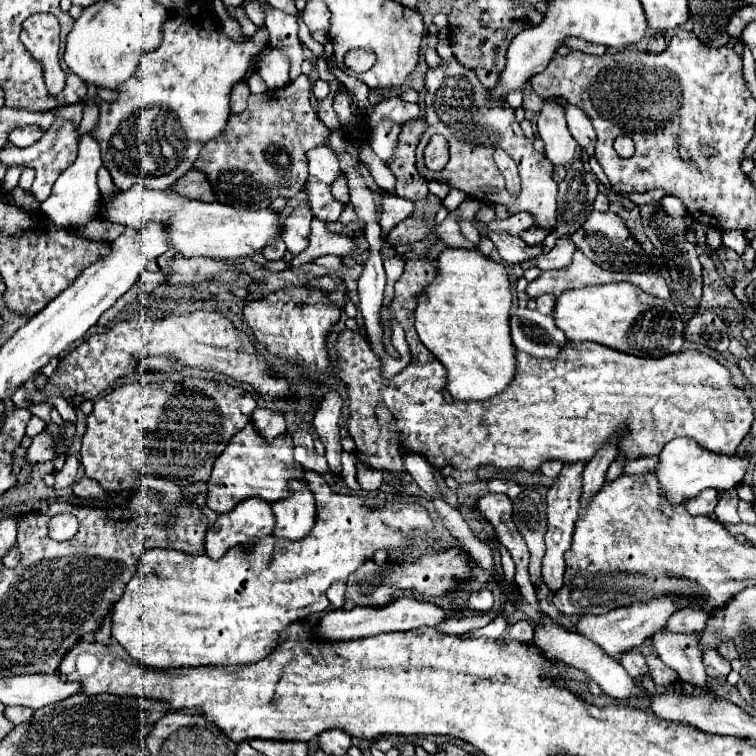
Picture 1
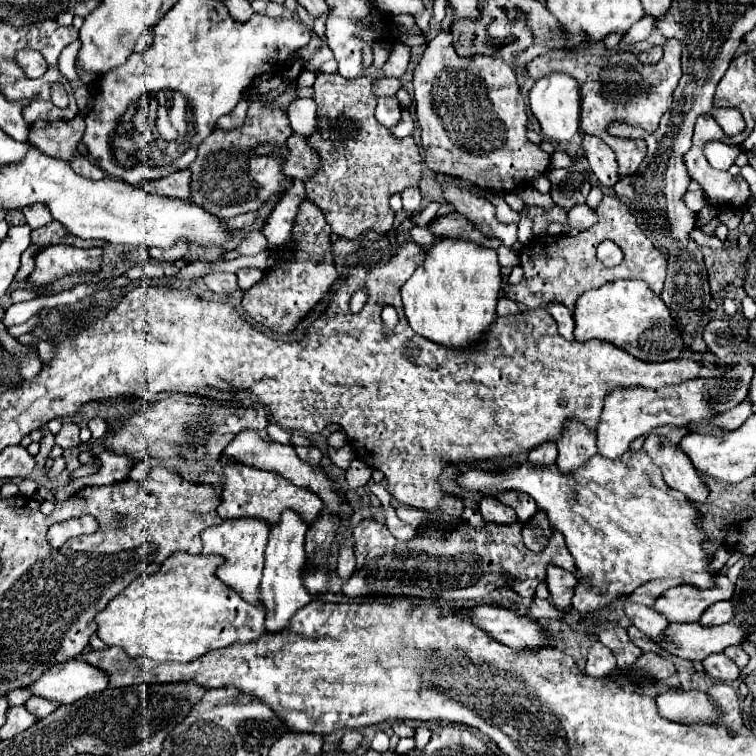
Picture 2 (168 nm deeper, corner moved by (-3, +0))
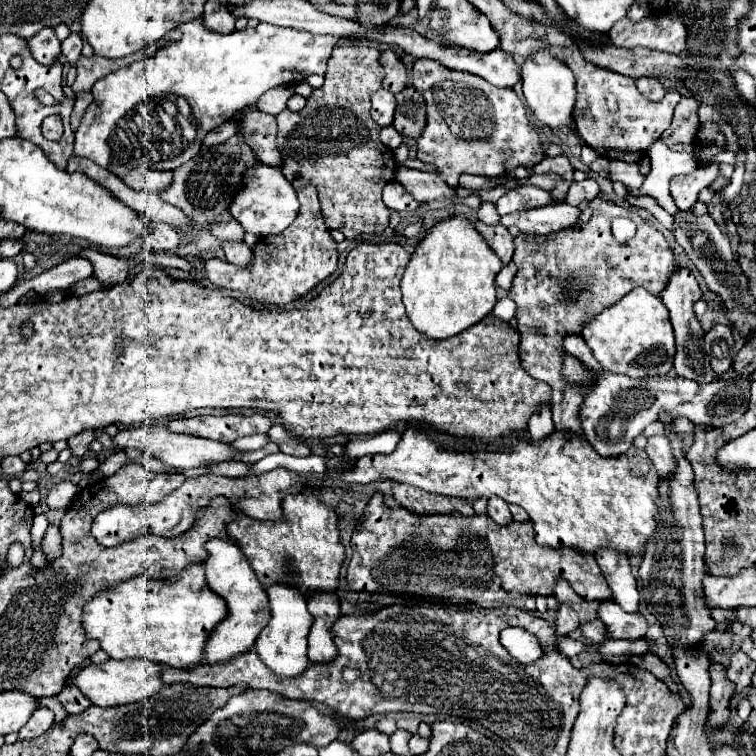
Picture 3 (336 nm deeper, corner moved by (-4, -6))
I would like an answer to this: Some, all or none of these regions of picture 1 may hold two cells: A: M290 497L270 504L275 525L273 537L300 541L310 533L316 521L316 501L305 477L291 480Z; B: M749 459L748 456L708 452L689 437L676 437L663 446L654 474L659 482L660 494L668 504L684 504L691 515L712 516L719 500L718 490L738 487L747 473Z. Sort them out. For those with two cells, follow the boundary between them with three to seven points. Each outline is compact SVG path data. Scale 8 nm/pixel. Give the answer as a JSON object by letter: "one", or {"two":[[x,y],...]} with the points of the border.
{"A":"one","B":{"two":[[717,490],[711,487],[704,488],[683,503]]}}

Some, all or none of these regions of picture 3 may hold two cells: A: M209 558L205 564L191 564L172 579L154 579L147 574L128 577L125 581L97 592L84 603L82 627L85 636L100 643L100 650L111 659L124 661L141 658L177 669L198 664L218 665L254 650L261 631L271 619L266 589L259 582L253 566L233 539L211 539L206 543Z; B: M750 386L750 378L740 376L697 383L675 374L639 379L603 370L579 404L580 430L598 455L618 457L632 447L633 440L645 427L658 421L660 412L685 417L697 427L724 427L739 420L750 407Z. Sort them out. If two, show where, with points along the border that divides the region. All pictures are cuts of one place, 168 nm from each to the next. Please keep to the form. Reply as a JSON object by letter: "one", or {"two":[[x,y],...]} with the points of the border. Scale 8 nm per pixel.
{"A":{"two":[[204,564],[205,582],[224,601],[226,614],[210,631],[203,647],[200,663]]},"B":"one"}

